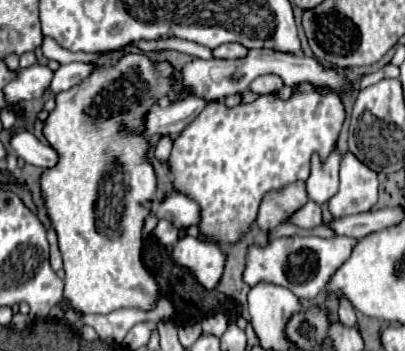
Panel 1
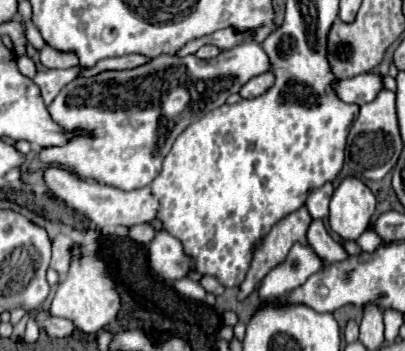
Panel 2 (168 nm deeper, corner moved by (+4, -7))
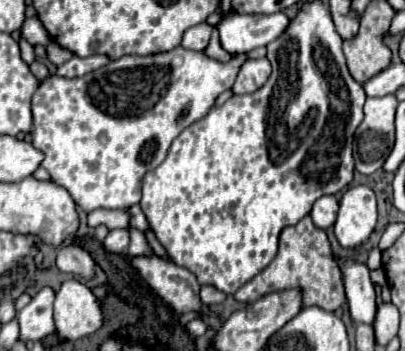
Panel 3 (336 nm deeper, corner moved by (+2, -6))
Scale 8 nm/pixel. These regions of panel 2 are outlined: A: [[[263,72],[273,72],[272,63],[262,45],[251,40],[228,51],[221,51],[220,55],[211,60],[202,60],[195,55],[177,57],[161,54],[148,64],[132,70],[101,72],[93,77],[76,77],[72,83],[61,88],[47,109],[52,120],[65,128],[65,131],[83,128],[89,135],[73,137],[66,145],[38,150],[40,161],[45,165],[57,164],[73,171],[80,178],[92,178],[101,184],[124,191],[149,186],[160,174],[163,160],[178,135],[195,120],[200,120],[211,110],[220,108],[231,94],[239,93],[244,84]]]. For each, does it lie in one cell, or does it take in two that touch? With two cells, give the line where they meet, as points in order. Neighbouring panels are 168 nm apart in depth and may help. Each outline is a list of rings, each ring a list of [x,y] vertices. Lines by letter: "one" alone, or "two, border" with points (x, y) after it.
A: one

